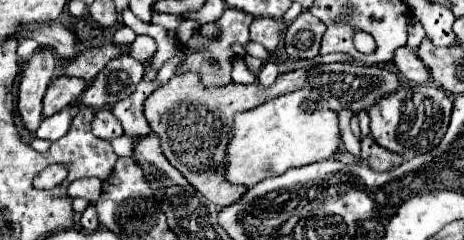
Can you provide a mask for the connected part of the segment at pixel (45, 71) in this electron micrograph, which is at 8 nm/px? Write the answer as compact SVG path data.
M39 49L25 65L19 85L19 115L29 131L35 131L43 119L41 101L55 73L55 57L51 49Z

